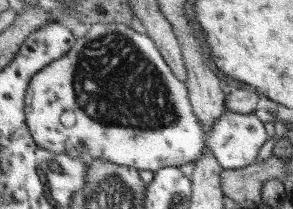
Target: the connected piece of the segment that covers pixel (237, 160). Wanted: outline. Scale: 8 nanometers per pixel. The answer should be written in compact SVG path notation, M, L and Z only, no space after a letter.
M111 20L103 23L95 23L87 28L86 35L77 39L77 43L73 46L73 49L65 57L59 58L57 61L46 66L44 70L41 70L33 78L33 82L30 84L30 93L25 100L25 112L30 131L34 136L34 141L38 145L44 147L44 149L56 151L59 154L68 154L72 158L85 158L87 161L90 159L90 164L95 160L108 160L120 166L136 168L139 171L150 170L154 173L170 166L179 167L189 162L196 164L199 159L202 159L207 154L208 150L214 152L213 156L224 169L240 170L257 163L258 154L260 154L262 146L266 144L268 134L266 134L264 122L255 113L239 114L238 112L225 111L222 117L215 122L213 130L211 130L209 135L202 122L198 119L198 116L194 113L193 104L189 98L189 87L173 70L170 70L169 63L166 62L161 50L158 50L157 42L148 33L142 34L136 32L136 30L126 26L126 24L115 23Z

